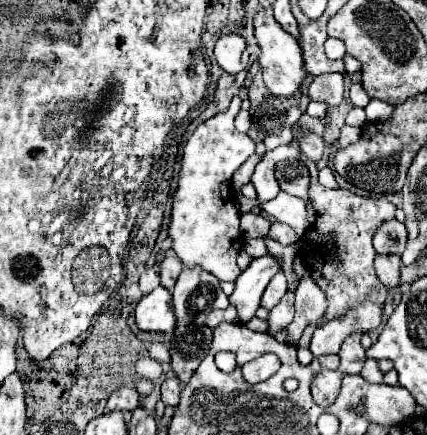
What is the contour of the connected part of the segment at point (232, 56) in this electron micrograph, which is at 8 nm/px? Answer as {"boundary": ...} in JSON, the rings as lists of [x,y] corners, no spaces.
{"boundary":[[[235,33],[221,35],[215,43],[215,59],[227,73],[235,75],[235,73],[243,71],[247,67],[247,59],[249,59],[245,39]]]}

